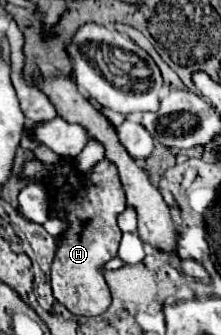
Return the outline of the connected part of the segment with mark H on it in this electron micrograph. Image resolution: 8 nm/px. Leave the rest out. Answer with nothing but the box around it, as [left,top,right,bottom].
[24,159,126,315]

